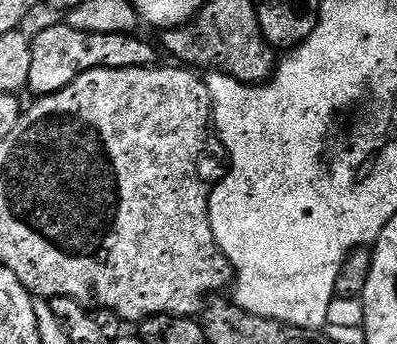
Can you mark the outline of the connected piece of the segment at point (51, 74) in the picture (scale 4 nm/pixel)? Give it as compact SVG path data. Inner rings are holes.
M66 25L47 27L39 36L31 39L33 62L29 64L27 87L32 96L52 95L65 89L77 76L98 67L125 69L126 67L149 67L156 62L155 51L138 34L85 33Z

